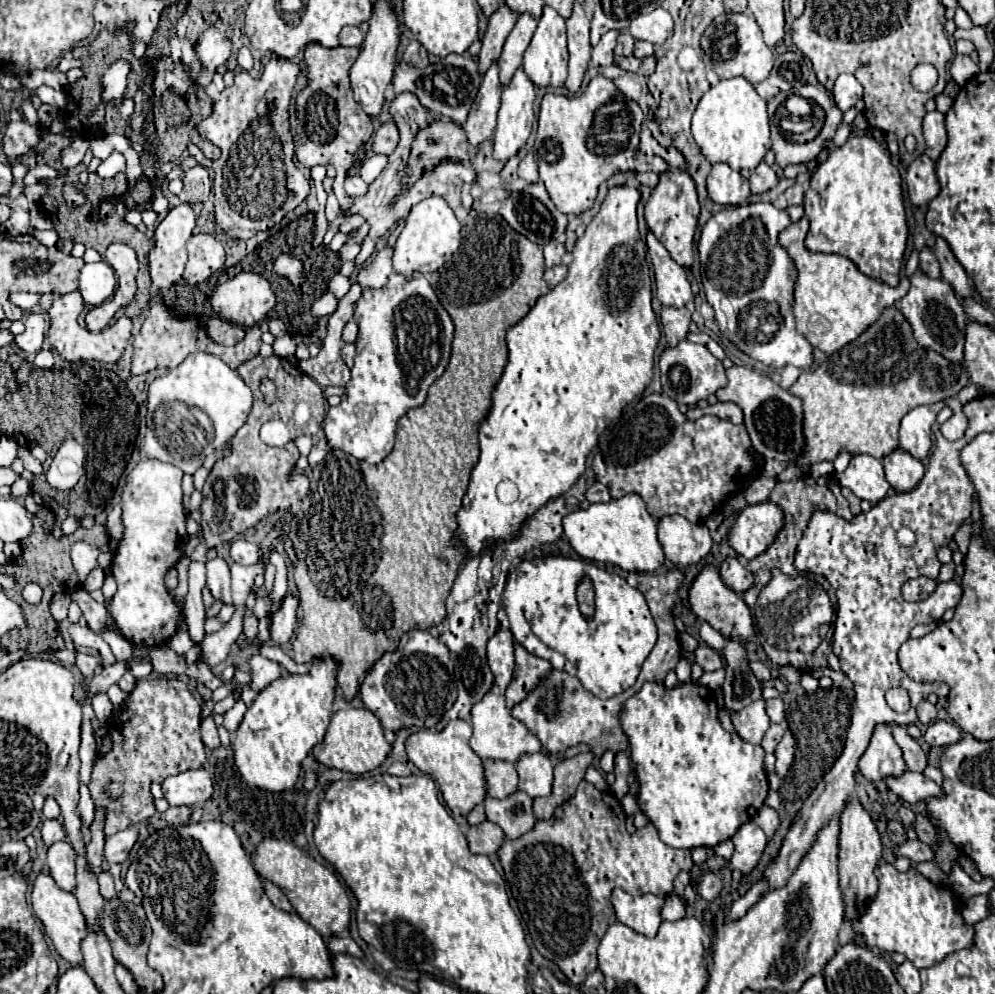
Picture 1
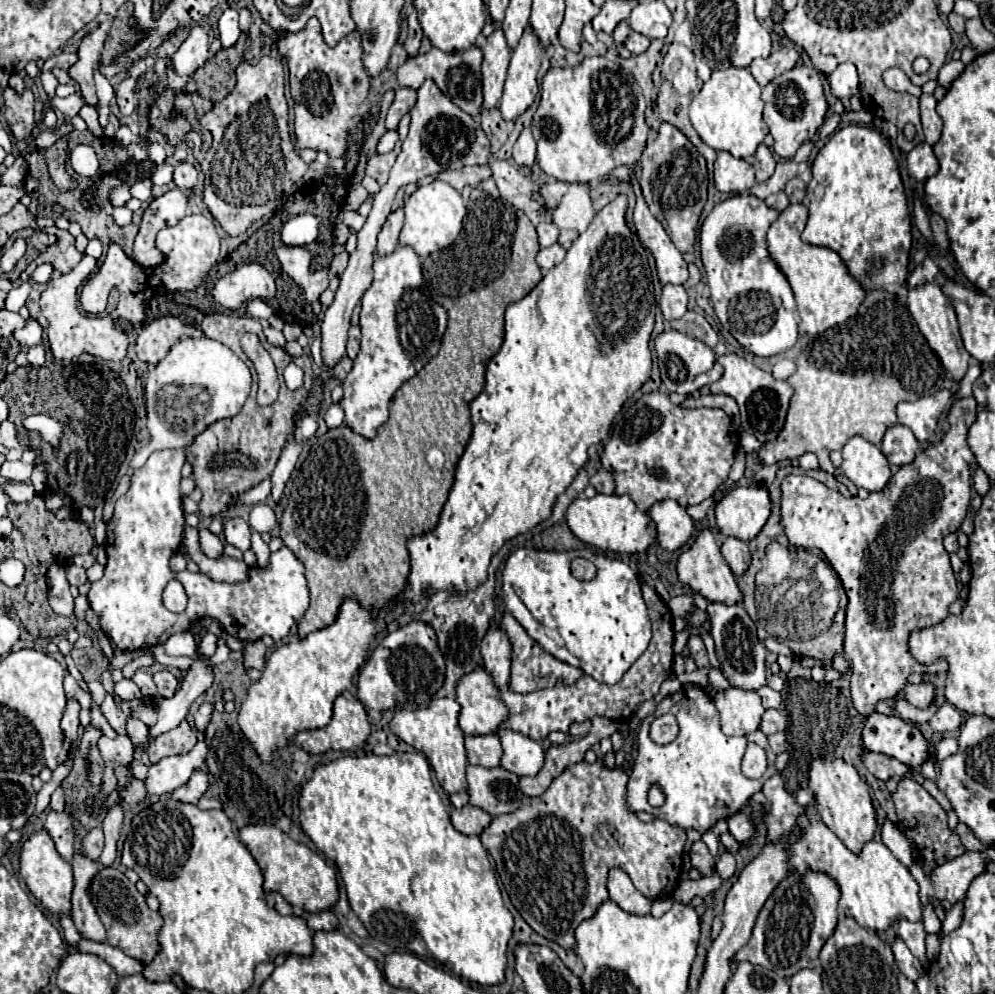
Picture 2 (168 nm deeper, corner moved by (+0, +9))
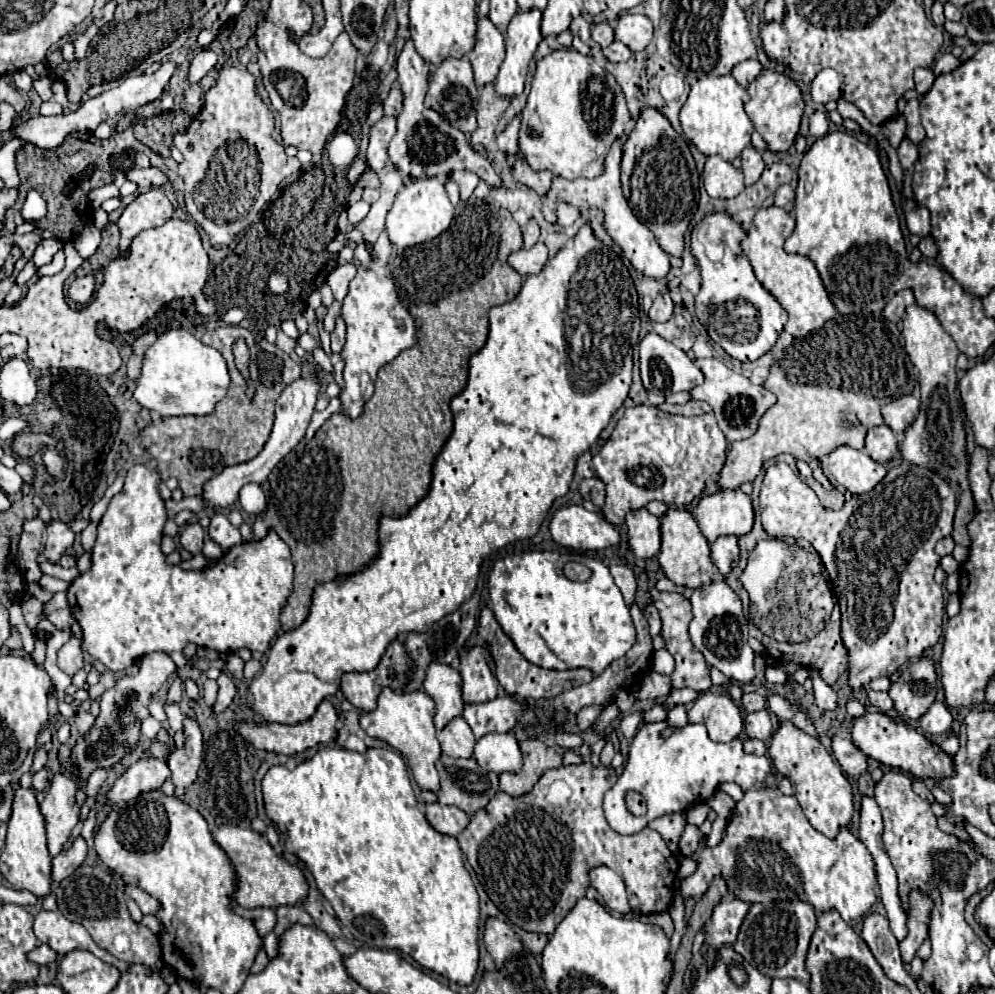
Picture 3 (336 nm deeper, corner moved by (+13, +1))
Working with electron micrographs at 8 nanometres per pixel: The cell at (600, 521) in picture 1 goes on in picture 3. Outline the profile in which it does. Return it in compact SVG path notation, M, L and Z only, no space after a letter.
M582 505L560 507L550 521L550 533L558 545L580 551L604 551L610 547L618 547L620 543L618 529L610 521L606 521L606 517L600 511L588 511Z

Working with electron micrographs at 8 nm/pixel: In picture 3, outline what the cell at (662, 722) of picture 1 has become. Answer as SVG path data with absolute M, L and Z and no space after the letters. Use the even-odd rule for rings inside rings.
M668 721L646 723L632 739L628 761L616 785L604 797L604 813L608 825L620 835L632 835L646 827L648 821L672 813L686 813L698 803L708 803L722 783L736 783L744 791L764 787L766 775L772 771L768 757L750 755L744 751L744 739L730 743L714 743L708 737L704 723L688 723L676 729L668 739L660 737L660 731L668 727ZM636 791L646 801L646 815L634 817L626 807L626 793Z

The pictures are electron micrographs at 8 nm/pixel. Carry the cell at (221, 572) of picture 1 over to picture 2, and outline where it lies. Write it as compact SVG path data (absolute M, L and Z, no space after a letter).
M199 529L199 543L201 543L201 549L207 557L221 557L223 555L221 539L215 533L211 533L209 529Z

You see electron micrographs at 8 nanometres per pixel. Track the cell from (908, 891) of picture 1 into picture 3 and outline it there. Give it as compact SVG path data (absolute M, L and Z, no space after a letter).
M776 787L746 791L744 799L734 807L722 843L714 849L702 847L696 873L680 879L678 889L684 899L700 897L716 875L724 875L728 879L728 891L748 903L796 897L812 903L818 913L826 913L828 909L838 911L846 923L848 919L860 921L870 913L876 903L874 889L878 887L872 855L860 839L848 829L842 829L836 839L824 837L808 823L798 801L782 795Z

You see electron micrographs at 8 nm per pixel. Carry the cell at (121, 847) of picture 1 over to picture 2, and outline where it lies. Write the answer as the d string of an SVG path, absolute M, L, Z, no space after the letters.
M93 827L91 831L85 833L81 851L83 851L83 855L87 855L89 859L99 859L101 851L103 851L103 831L101 831L99 827Z

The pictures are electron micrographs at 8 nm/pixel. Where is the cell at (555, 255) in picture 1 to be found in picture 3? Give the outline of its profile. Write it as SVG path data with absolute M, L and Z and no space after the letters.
M530 219L524 227L522 227L522 233L524 233L524 247L530 249L534 247L538 241L540 241L540 227L534 219Z

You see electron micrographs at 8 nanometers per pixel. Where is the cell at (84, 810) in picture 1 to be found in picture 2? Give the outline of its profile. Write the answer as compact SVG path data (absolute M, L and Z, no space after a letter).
M93 725L85 727L85 731L83 731L83 735L81 735L81 741L79 741L79 751L83 753L83 757L87 757L89 745L95 745L101 735L103 735L103 733L101 733L97 727L93 727Z

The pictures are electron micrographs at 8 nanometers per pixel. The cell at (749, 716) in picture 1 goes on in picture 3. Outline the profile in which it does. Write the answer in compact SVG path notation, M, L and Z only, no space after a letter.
M700 693L688 711L692 723L704 723L712 741L730 743L740 737L744 729L744 713L732 701L730 695L722 693Z

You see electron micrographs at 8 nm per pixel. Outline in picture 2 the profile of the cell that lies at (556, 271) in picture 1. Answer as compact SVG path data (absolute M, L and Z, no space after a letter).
M555 243L555 245L551 245L551 247L539 249L535 261L537 261L537 265L541 267L541 271L547 271L547 269L551 269L553 265L561 263L563 257L565 257L565 249L563 249L559 243Z

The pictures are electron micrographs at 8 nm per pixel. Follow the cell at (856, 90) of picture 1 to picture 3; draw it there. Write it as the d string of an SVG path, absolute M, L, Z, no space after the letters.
M822 69L816 79L812 81L812 99L816 103L828 103L828 101L838 101L842 97L842 77L834 69Z

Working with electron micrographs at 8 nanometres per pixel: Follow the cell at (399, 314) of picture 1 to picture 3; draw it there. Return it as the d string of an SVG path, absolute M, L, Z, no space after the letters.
M382 233L374 245L370 267L362 267L356 261L356 277L350 281L348 295L344 299L342 307L342 319L346 323L346 343L342 349L344 359L344 387L340 391L342 409L350 419L358 419L364 411L366 401L374 393L374 379L378 371L394 361L404 349L410 349L418 343L416 323L414 317L404 309L404 305L398 299L396 283L388 271L388 259L394 253L394 247L390 245L386 233Z

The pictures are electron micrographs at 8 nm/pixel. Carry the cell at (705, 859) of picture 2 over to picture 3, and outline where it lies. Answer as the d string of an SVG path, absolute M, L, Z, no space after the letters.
M686 825L682 837L680 837L680 851L684 857L692 857L700 849L700 829L694 825Z

